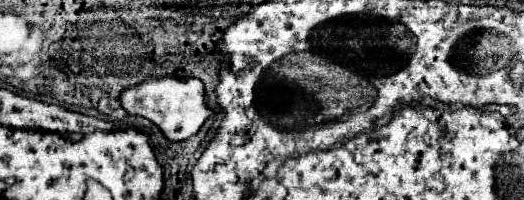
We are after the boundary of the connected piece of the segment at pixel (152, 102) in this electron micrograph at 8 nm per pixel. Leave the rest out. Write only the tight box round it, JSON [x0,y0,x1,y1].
[120,77,212,141]

